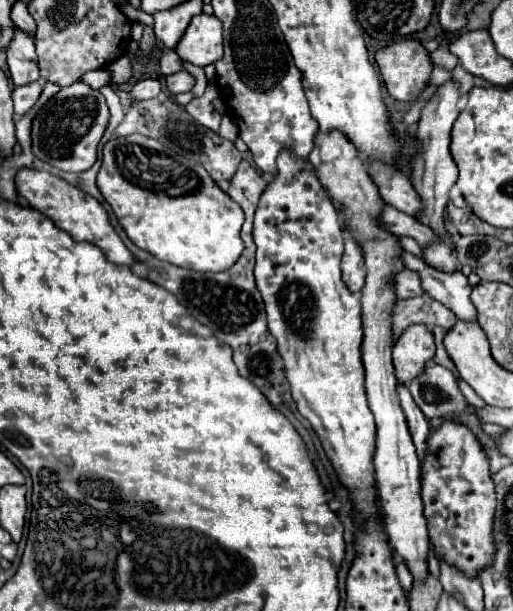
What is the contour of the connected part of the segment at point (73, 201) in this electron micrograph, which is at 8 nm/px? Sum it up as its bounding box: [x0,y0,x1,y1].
[16,168,136,268]

